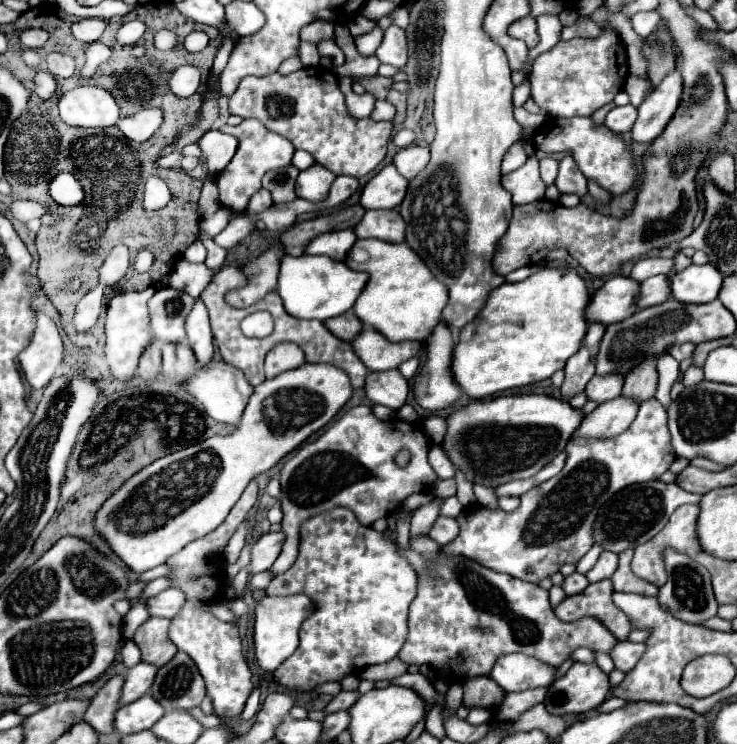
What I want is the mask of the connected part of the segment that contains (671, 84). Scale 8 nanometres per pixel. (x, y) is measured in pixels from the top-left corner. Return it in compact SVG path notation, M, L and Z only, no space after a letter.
M670 72L654 92L638 106L638 120L632 128L634 142L650 142L660 136L660 132L674 116L682 100L682 76L680 72Z

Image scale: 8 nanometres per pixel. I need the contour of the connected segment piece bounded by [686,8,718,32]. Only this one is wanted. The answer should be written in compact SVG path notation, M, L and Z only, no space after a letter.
M694 8L694 10L686 10L686 14L688 14L688 16L692 16L692 18L696 18L696 20L698 20L698 24L700 24L704 30L712 30L712 32L714 32L714 30L718 30L716 20L714 20L708 12Z

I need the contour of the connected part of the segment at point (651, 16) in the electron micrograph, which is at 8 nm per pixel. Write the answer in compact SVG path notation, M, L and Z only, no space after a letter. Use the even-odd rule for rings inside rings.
M652 10L652 12L640 12L640 14L634 14L630 18L630 22L632 22L632 28L636 30L636 34L640 34L642 38L646 38L656 28L656 24L660 22L660 14L656 10Z

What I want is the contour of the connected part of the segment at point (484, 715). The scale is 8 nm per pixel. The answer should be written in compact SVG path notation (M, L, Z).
M470 708L470 714L466 718L466 722L470 724L484 724L484 722L490 722L492 720L492 710L490 708Z

